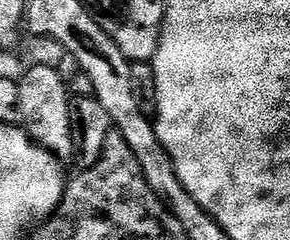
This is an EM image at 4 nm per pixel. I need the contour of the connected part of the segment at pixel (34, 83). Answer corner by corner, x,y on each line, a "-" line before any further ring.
36,65
27,67
23,77
18,78
18,124
34,145
49,151
57,158
71,159
75,155
73,131
69,123
73,97
72,94
67,94
67,85
63,82
61,74
59,69
53,67
37,67

